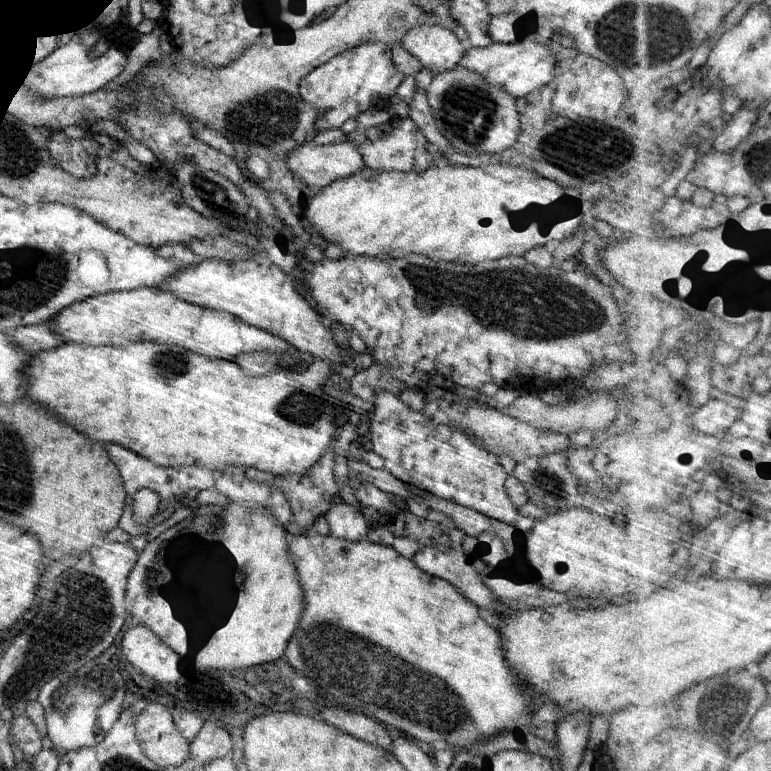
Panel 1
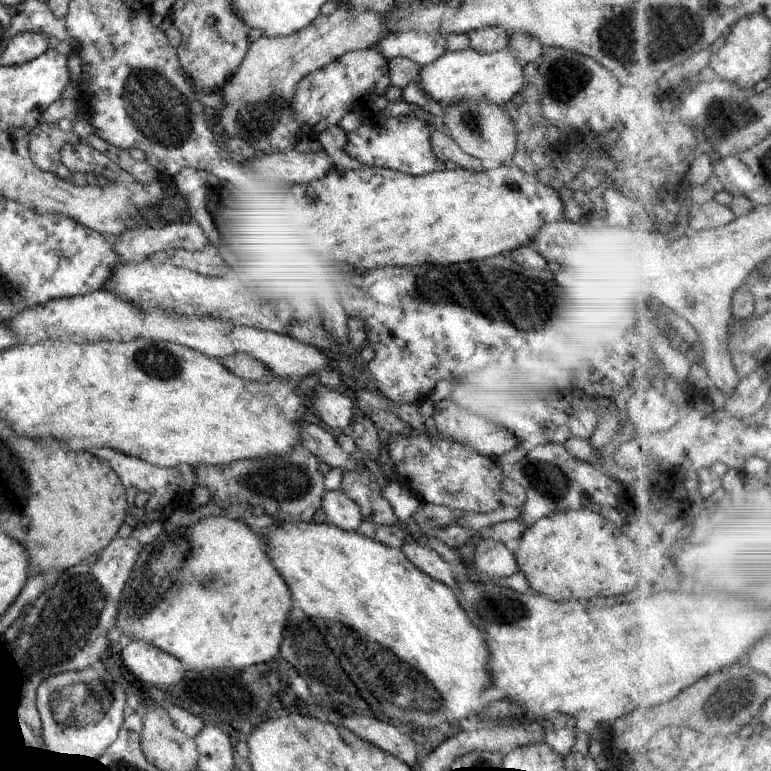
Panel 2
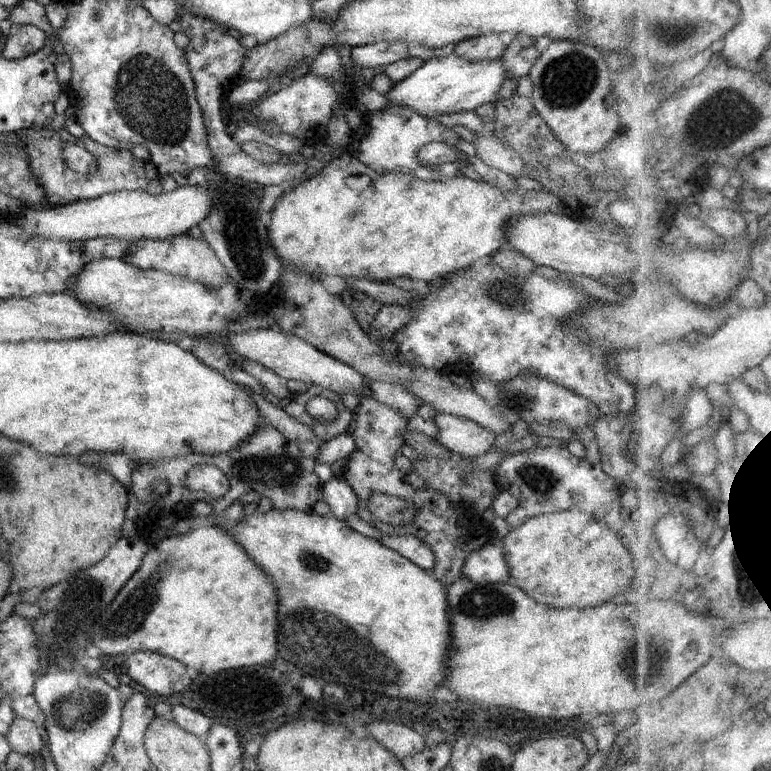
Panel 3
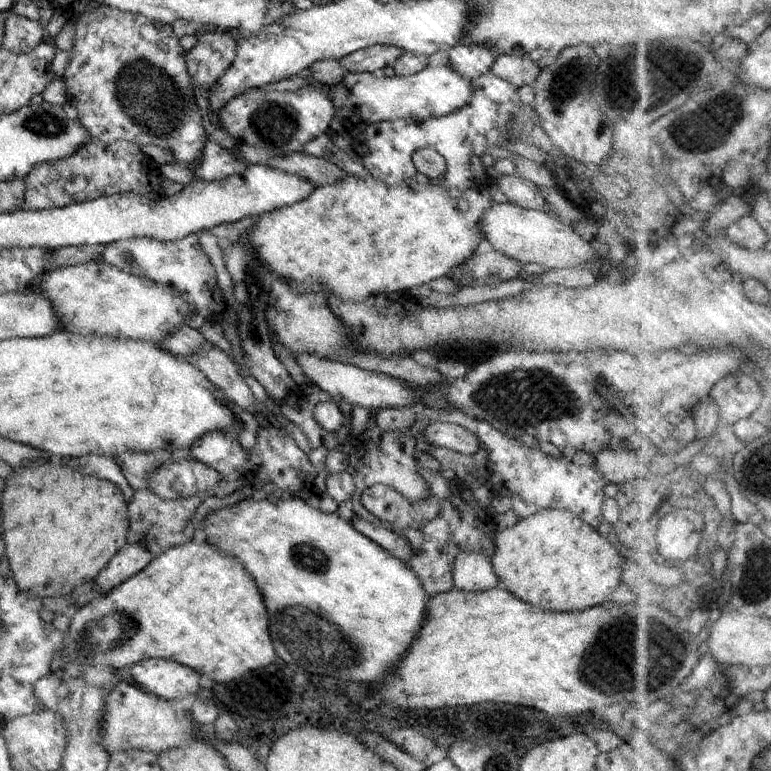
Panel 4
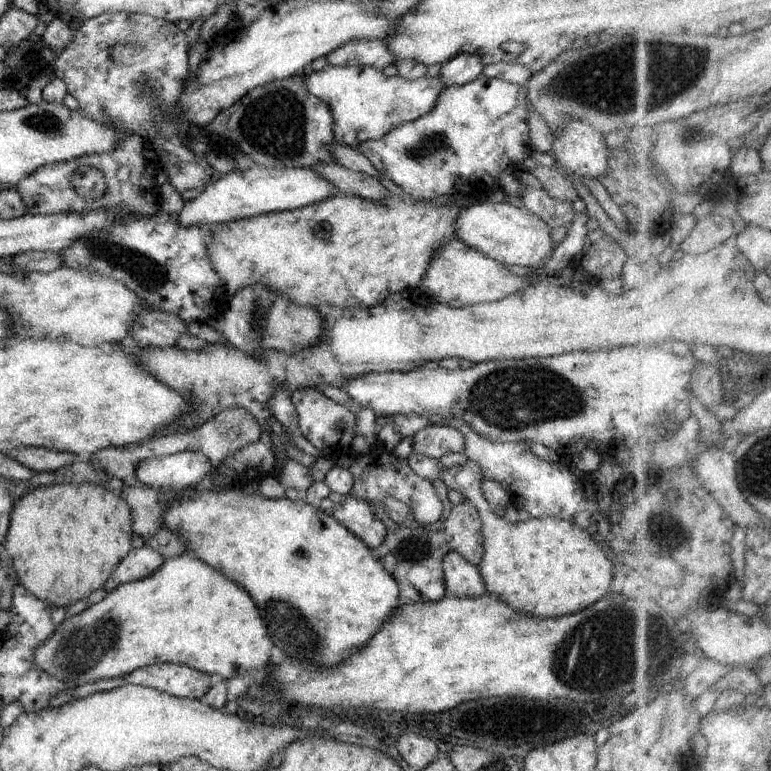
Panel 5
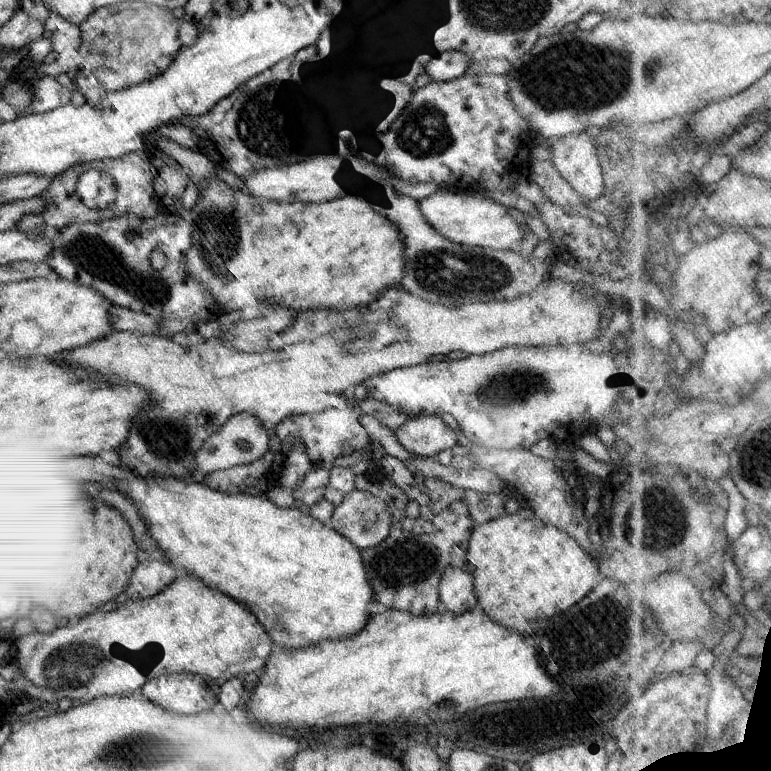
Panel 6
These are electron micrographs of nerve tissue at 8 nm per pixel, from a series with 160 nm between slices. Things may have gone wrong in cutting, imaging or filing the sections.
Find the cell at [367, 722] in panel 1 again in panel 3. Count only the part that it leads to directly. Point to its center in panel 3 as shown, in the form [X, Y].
[402, 741]

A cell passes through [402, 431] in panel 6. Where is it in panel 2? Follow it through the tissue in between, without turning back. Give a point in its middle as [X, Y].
[487, 439]

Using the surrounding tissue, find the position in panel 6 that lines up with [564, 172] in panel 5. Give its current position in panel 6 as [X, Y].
[559, 165]

